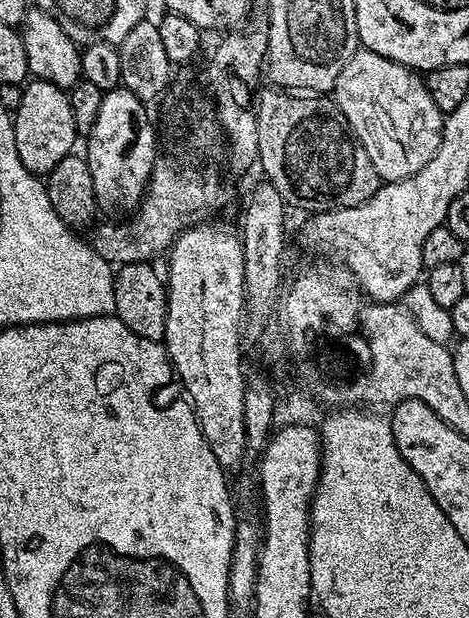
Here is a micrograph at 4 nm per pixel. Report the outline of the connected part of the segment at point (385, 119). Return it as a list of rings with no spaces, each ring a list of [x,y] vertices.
[[[358,49],[351,61],[343,65],[343,73],[339,73],[331,95],[349,122],[353,136],[367,149],[375,173],[385,183],[409,179],[435,157],[445,115],[435,105],[424,78],[412,67],[379,57],[379,53]]]

